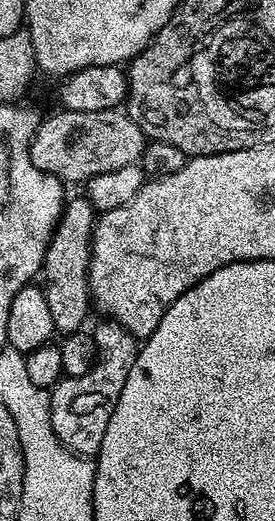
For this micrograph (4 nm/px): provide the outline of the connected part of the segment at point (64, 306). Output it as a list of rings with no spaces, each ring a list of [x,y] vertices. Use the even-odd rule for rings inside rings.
[[[70,198],[62,209],[60,220],[49,241],[45,252],[45,264],[42,265],[43,288],[53,330],[60,336],[80,332],[88,313],[91,313],[89,296],[89,263],[92,245],[93,228],[96,225],[97,213],[88,198]]]

